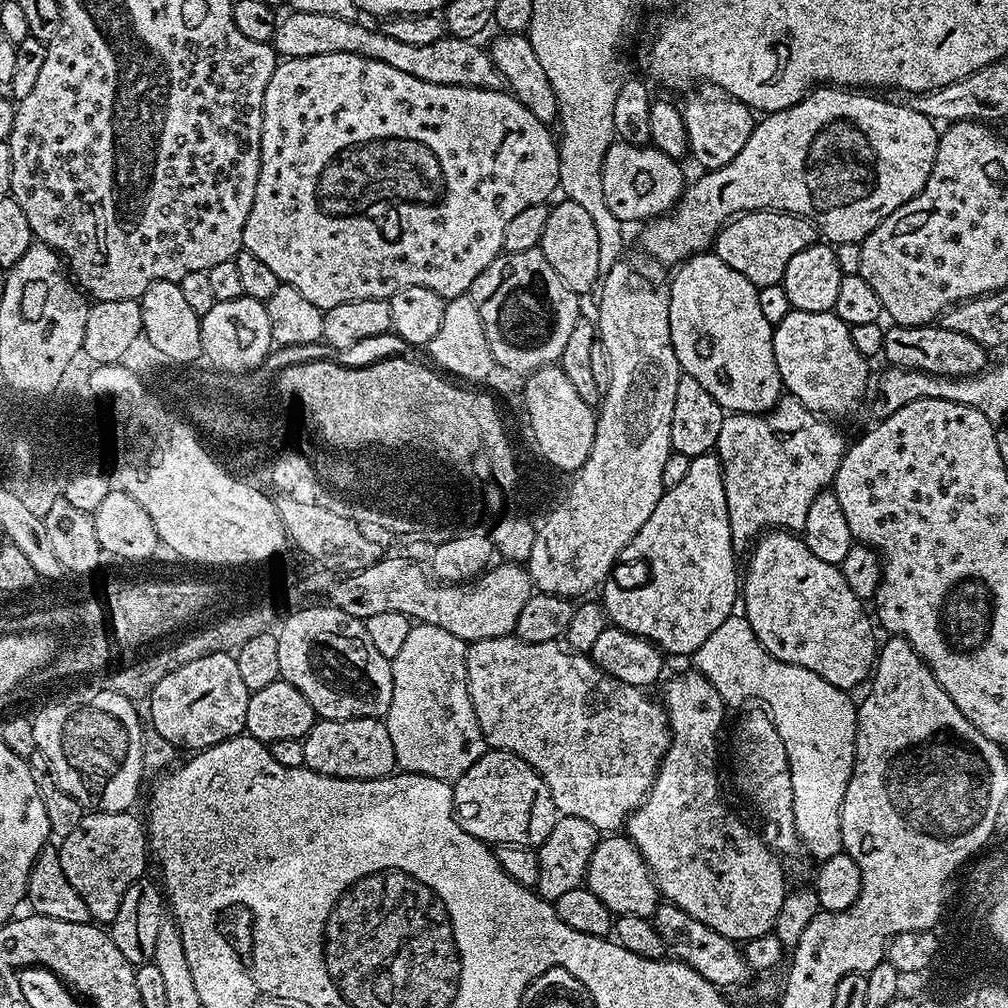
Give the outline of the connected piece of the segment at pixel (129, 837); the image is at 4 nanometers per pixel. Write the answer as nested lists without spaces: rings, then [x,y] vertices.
[[[89,811],[78,822],[78,826],[64,840],[59,841],[58,851],[62,870],[66,870],[66,878],[70,878],[70,886],[82,894],[82,902],[86,902],[86,910],[90,910],[92,920],[97,925],[111,925],[114,914],[118,914],[118,906],[122,906],[122,894],[135,880],[145,875],[144,867],[150,864],[150,837],[146,831],[145,821],[127,812],[93,812]]]

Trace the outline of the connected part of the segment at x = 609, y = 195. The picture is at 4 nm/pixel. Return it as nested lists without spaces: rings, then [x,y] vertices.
[[[613,142],[606,150],[602,166],[602,194],[606,194],[606,206],[622,222],[640,220],[647,222],[664,215],[676,206],[676,201],[684,193],[686,179],[681,161],[662,154],[662,150],[643,144]]]

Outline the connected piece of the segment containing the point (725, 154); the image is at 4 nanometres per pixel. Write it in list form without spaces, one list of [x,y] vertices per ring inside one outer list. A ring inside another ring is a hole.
[[[727,94],[712,95],[716,96],[710,97],[709,100],[704,96],[696,96],[682,108],[691,159],[696,159],[704,170],[721,168],[734,162],[734,158],[738,158],[742,151],[742,146],[750,142],[750,134],[758,123],[753,109],[742,102],[733,100]]]

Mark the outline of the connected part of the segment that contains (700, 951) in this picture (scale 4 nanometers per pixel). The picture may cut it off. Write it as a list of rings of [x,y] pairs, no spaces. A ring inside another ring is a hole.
[[[667,902],[657,903],[654,923],[665,949],[686,966],[698,970],[698,974],[702,974],[702,978],[706,978],[706,982],[710,982],[714,987],[729,990],[728,988],[732,986],[753,979],[752,967],[744,960],[741,945],[718,934],[718,930],[710,930],[706,922],[698,922],[698,918],[690,918],[686,910]]]

